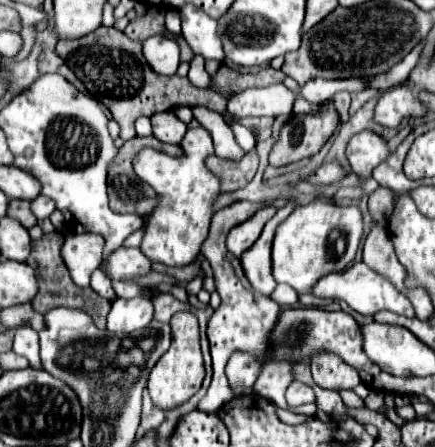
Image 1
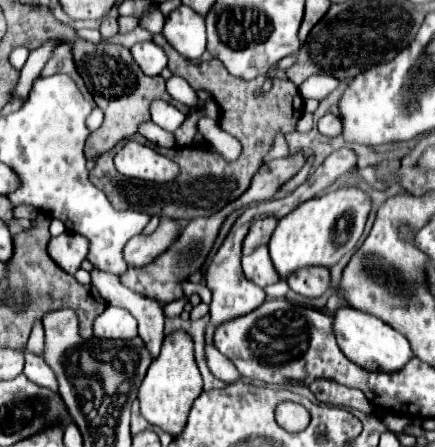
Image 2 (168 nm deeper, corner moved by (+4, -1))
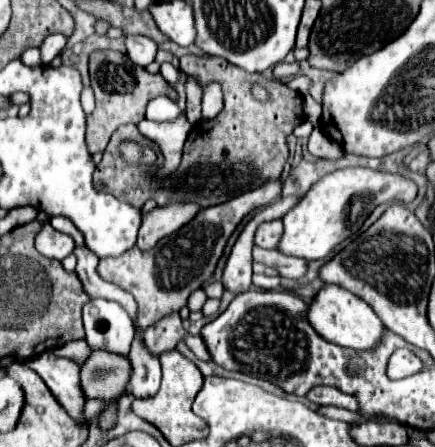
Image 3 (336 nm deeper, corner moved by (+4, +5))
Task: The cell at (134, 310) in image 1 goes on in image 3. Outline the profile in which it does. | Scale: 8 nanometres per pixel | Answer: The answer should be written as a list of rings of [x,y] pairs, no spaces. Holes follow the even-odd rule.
[[[102,298],[88,302],[84,306],[84,330],[90,348],[104,348],[128,356],[134,340],[134,324],[118,302]]]

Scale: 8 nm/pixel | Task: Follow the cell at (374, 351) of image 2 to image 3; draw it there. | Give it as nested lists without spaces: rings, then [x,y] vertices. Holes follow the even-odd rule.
[[[326,284],[318,292],[314,302],[310,304],[308,320],[322,338],[344,348],[352,348],[352,350],[370,350],[370,348],[374,350],[376,346],[380,346],[382,336],[386,332],[378,314],[362,298],[356,298],[354,294],[350,294],[348,290],[336,284]]]

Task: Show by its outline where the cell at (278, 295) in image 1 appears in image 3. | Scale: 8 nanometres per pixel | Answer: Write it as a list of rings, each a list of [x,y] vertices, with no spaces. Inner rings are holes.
[[[254,276],[252,282],[254,282],[256,288],[262,288],[262,290],[276,290],[276,288],[280,286],[280,276],[276,276],[276,278],[270,278],[270,276]]]

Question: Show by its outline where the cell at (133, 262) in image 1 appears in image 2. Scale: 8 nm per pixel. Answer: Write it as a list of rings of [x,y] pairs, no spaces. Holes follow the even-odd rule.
[[[164,218],[160,222],[160,226],[156,228],[156,232],[152,232],[150,236],[134,236],[126,248],[124,248],[124,258],[130,266],[146,266],[150,264],[156,256],[160,256],[176,238],[178,234],[178,222],[176,220],[168,220]]]

